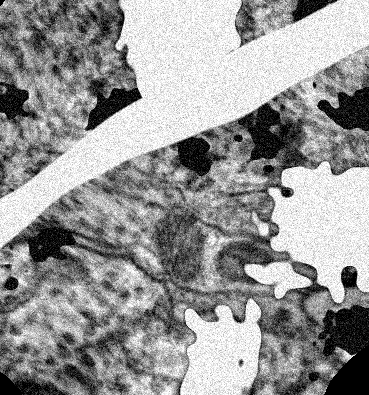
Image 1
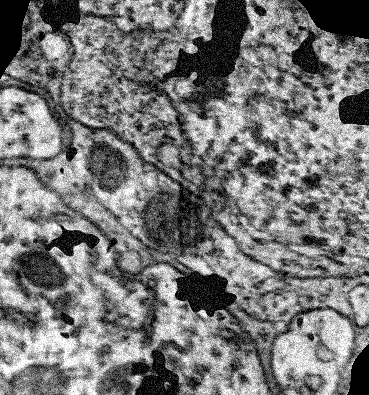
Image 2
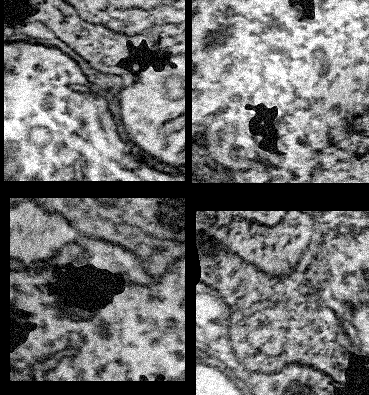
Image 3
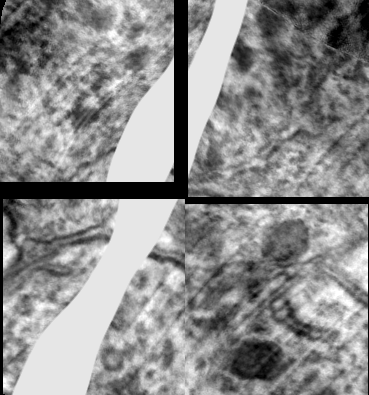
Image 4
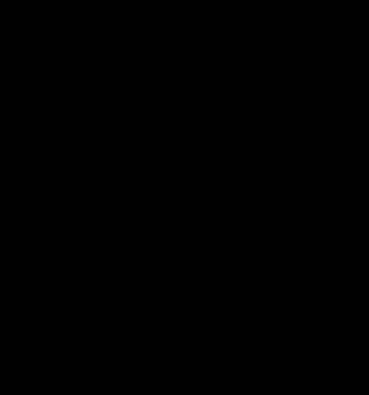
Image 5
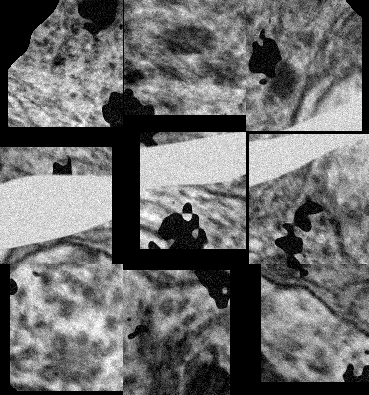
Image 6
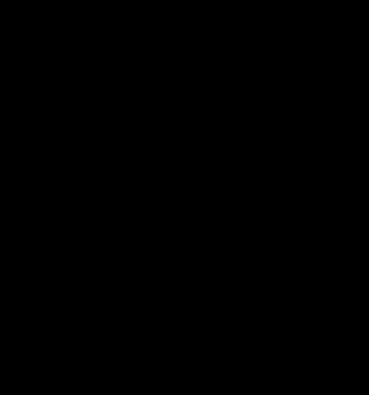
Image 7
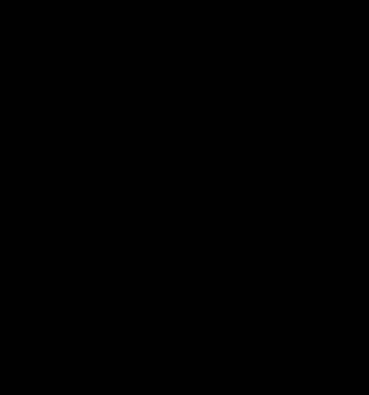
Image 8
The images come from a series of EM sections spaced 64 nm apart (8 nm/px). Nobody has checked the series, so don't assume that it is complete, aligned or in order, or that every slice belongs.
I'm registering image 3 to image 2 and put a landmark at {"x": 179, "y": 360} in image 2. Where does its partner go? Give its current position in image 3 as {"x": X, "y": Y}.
{"x": 41, "y": 128}

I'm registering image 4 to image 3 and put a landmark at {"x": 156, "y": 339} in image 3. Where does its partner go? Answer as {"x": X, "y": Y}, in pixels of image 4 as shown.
{"x": 171, "y": 365}

